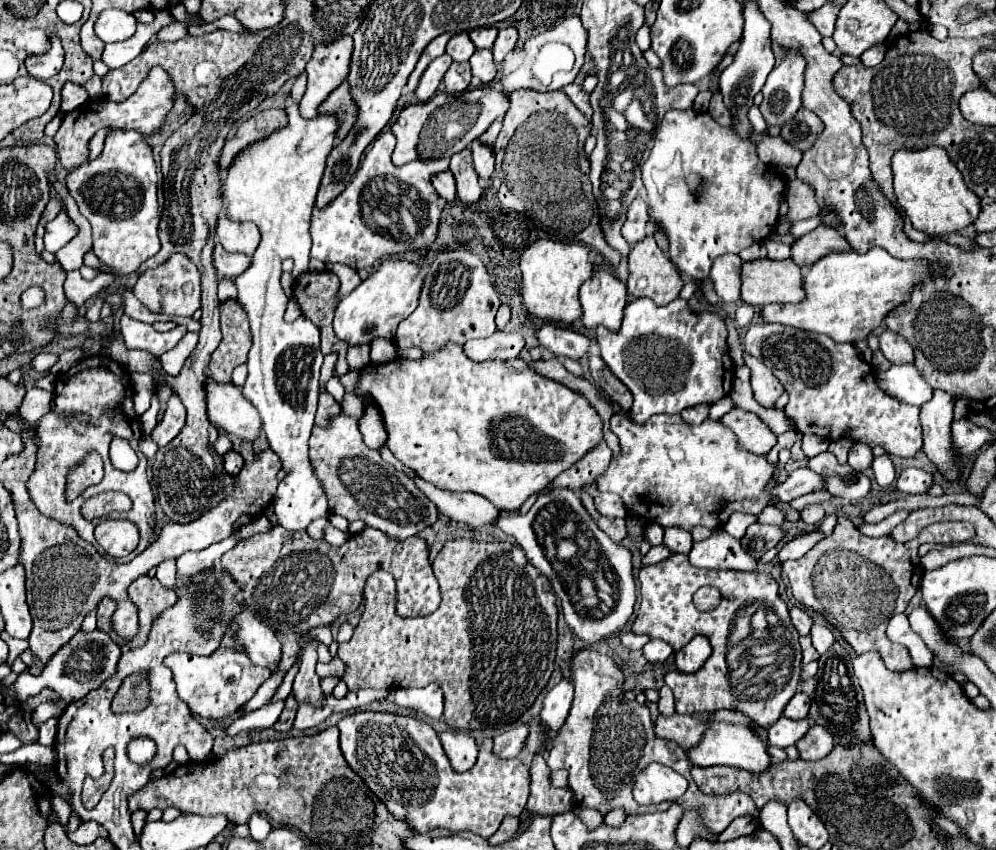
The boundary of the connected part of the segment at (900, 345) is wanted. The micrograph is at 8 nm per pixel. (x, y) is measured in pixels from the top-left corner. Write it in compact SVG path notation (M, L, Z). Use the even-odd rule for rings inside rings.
M886 330L880 336L880 350L892 364L912 364L914 362L912 346L902 336L890 330Z

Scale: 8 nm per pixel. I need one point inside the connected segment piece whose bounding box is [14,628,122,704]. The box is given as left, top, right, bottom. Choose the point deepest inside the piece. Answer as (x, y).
(88, 659)

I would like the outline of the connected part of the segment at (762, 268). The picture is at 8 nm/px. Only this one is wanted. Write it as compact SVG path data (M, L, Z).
M790 258L788 260L754 260L746 262L742 268L742 300L750 306L766 306L774 302L788 302L788 304L798 304L806 298L804 292L804 280L802 280L802 270L798 264L794 264Z

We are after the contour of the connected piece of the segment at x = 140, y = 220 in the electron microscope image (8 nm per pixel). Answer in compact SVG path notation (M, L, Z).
M112 130L106 138L106 146L96 160L84 162L82 168L72 170L66 176L66 188L70 196L76 200L80 214L92 224L92 240L94 254L118 274L132 274L138 266L158 254L158 198L156 198L156 164L152 158L150 146L144 142L144 136L136 130Z

